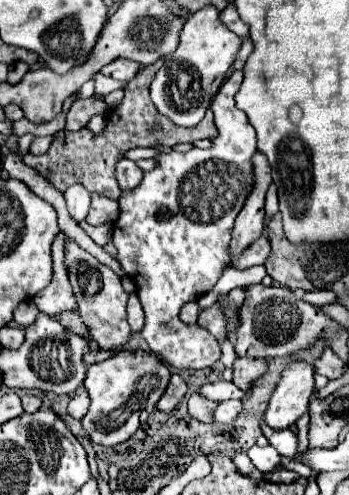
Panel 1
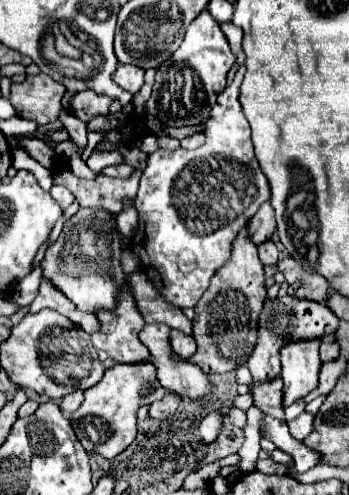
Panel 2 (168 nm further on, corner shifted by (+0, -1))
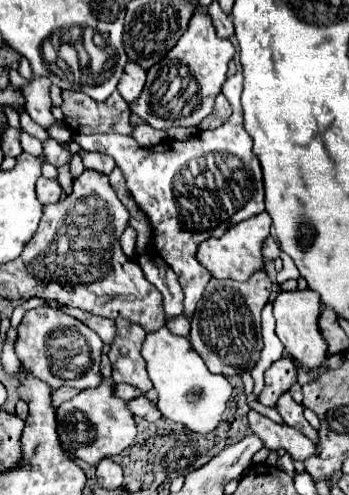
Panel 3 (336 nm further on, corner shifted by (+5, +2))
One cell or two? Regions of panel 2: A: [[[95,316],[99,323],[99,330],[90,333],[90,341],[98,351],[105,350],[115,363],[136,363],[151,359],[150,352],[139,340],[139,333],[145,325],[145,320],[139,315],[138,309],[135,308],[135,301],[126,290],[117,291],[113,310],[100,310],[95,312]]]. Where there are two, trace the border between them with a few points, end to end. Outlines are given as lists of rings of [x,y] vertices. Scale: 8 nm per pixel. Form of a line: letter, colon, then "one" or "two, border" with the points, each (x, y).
A: one

